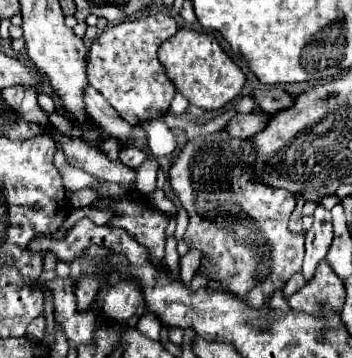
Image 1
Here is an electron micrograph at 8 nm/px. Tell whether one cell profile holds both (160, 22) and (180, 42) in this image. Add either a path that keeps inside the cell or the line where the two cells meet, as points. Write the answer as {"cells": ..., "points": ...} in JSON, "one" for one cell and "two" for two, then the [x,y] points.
{"cells":"two","points":[[176,91],[175,85],[169,79],[166,69],[159,59],[158,50],[167,39],[175,35],[180,25]]}

